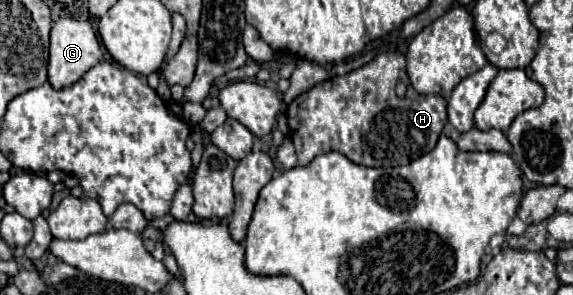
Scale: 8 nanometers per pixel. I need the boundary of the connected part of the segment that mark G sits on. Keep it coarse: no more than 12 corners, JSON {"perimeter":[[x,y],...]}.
{"perimeter":[[91,23],[51,27],[49,83],[77,83],[101,59]]}

